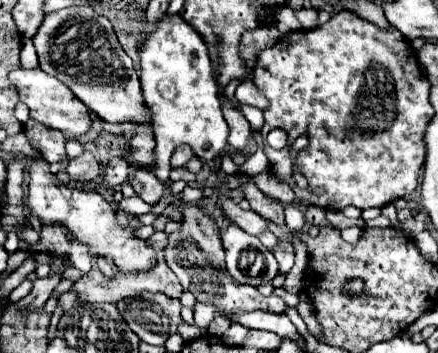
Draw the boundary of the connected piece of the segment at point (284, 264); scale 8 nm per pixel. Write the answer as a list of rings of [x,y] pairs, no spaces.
[[[279,240],[277,246],[273,248],[273,254],[275,254],[277,262],[279,262],[279,270],[287,274],[291,270],[293,262],[295,262],[295,248],[293,248],[293,244],[285,242],[285,240]]]

